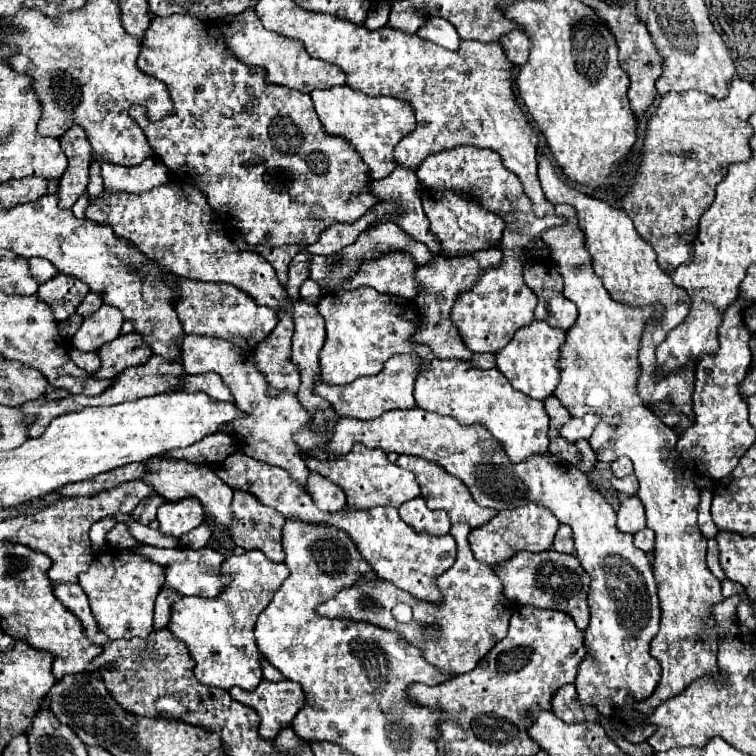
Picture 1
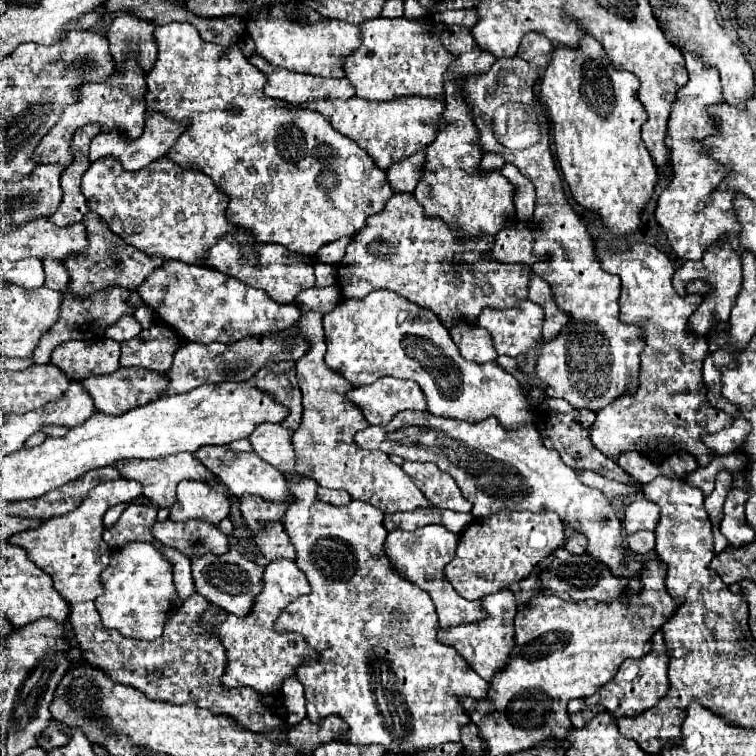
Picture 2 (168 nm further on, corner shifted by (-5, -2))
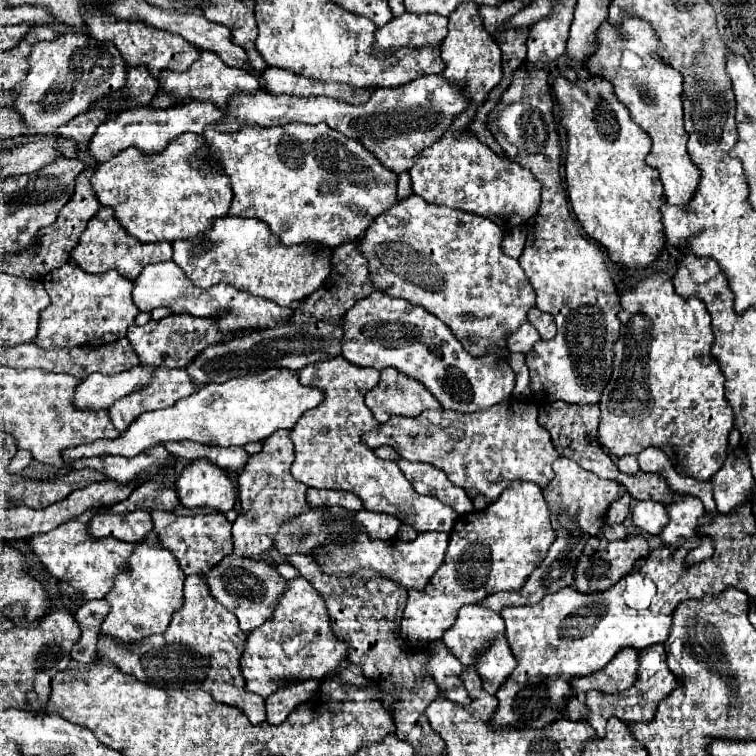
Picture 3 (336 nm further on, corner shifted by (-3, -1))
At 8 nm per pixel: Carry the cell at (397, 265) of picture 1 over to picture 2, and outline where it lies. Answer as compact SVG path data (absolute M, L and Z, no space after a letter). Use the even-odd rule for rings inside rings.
M395 194L395 196L385 204L383 212L377 212L377 214L369 216L365 228L361 228L361 232L357 232L357 234L353 236L353 242L347 246L347 254L345 254L343 260L337 264L337 280L339 280L341 292L343 292L345 298L363 298L363 296L367 296L367 294L373 292L373 290L385 288L385 290L397 292L399 296L407 298L407 300L413 302L413 304L419 304L421 308L429 308L429 310L433 310L433 312L441 318L441 322L445 320L445 316L451 316L453 312L457 312L457 316L461 316L461 320L469 322L469 320L473 320L473 316L479 316L479 314L481 314L481 308L487 308L487 306L491 306L491 308L509 308L509 306L513 306L517 300L527 298L527 284L529 284L531 268L521 266L521 264L501 264L501 262L497 262L497 260L487 258L485 254L487 254L487 250L491 250L491 244L493 244L493 236L481 236L481 238L459 238L459 236L457 236L451 228L447 228L447 224L443 224L441 220L425 216L421 204L415 200L413 194Z

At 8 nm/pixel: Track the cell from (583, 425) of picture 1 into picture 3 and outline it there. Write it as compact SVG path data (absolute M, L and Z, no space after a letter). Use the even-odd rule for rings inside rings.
M653 273L633 291L625 291L621 295L621 307L627 313L619 313L621 335L613 349L613 373L599 401L599 443L617 457L637 455L647 447L659 447L673 461L679 475L709 481L711 475L723 467L729 431L733 429L733 411L725 399L725 377L711 355L713 329L705 305L697 297L683 301L675 295L673 283L667 275Z

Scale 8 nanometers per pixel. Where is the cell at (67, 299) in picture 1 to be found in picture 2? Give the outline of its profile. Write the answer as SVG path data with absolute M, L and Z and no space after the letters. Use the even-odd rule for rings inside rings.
M89 218L87 220L87 236L89 236L89 256L73 256L73 260L65 262L65 268L69 270L69 284L67 284L67 296L77 298L89 298L97 290L105 290L109 286L123 286L127 290L139 288L143 280L157 270L163 260L159 256L147 256L145 252L121 242L107 224L101 218Z

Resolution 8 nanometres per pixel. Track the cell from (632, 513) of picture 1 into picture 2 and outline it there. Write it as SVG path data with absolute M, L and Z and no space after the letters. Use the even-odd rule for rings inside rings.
M637 498L625 510L623 528L625 528L627 534L639 532L639 530L653 530L657 520L659 520L657 506L649 500L645 500L645 498Z

